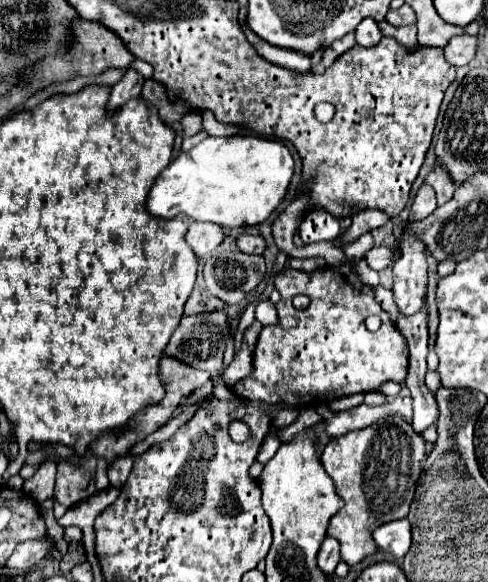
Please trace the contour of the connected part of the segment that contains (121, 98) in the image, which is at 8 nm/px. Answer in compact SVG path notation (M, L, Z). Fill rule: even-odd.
M127 69L123 79L117 85L113 85L113 89L111 89L111 97L109 97L109 103L107 103L109 111L115 111L121 105L125 105L129 99L141 95L143 83L145 83L145 79L143 79L141 73L137 73L135 69Z

